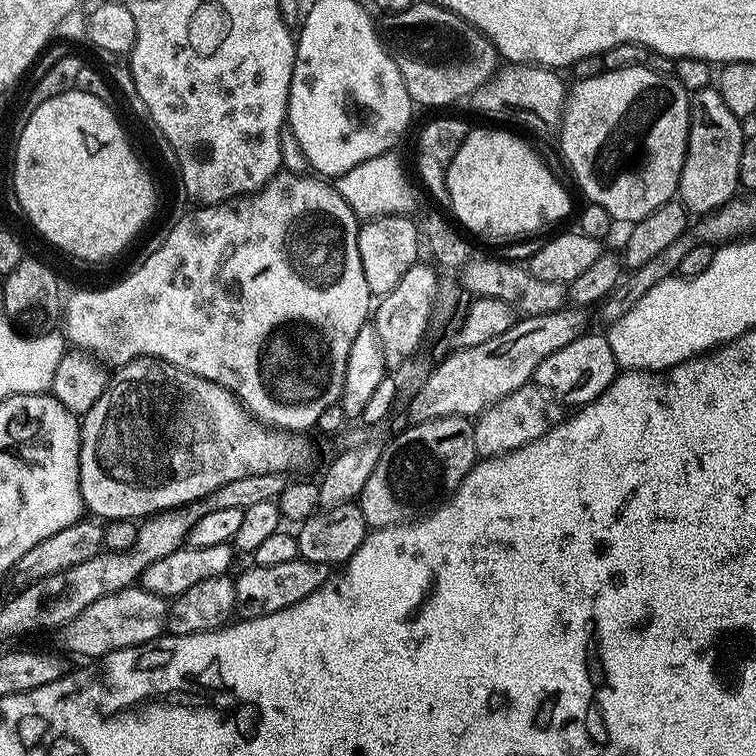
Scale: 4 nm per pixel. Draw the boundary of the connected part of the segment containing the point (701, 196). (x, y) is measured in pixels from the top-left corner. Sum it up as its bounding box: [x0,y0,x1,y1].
[678,86,746,214]

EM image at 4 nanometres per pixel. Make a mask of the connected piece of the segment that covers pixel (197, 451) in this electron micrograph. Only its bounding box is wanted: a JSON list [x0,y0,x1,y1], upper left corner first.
[80,356,316,521]

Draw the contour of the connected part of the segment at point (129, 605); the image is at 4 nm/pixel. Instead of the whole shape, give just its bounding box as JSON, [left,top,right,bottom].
[59,586,169,658]

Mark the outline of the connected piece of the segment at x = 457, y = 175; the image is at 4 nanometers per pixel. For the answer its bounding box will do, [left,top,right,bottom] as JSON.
[446,127,572,240]

